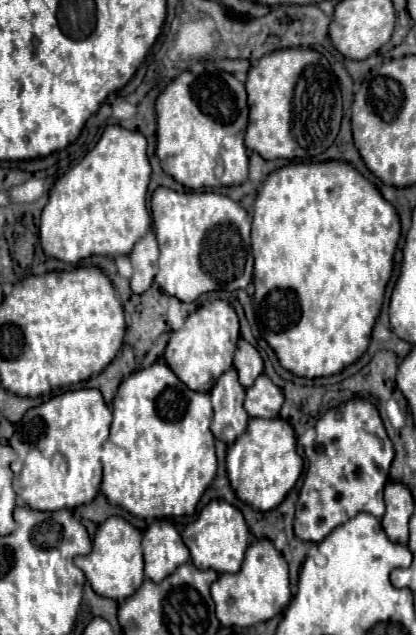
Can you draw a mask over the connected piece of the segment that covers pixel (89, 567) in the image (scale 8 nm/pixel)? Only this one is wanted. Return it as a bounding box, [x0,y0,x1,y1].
[77,517,145,601]

